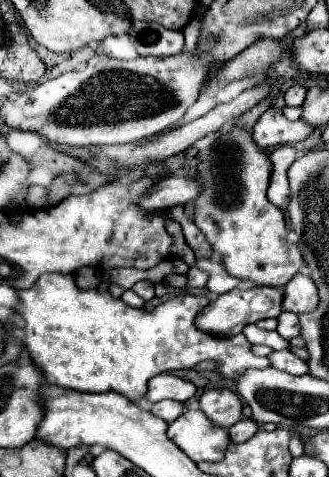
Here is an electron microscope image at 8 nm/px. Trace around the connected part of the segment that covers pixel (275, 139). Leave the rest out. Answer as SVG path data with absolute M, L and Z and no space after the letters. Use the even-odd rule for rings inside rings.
M269 108L253 126L251 136L253 142L261 148L261 150L269 150L273 146L281 146L281 144L295 144L305 140L309 134L313 132L313 128L309 124L305 124L303 120L297 122L289 122L281 110L277 108Z

